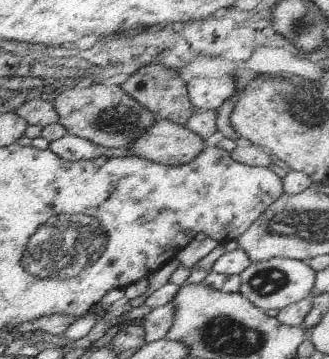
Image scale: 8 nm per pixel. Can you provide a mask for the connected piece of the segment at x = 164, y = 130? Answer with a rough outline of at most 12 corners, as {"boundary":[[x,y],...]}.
{"boundary":[[174,119],[155,123],[126,149],[133,156],[179,166],[205,140]]}

